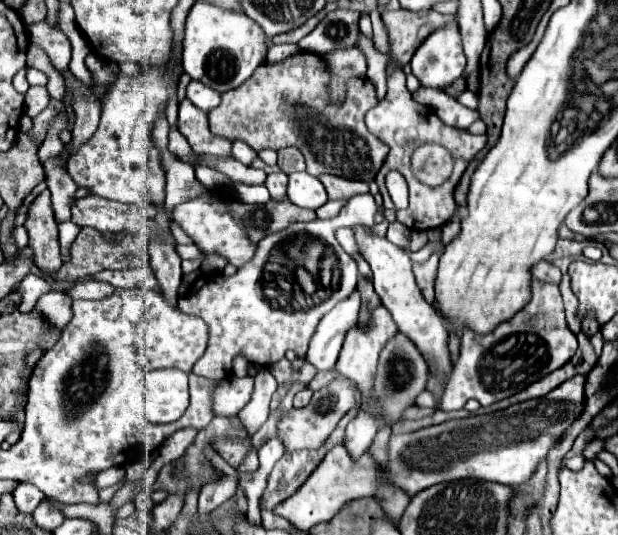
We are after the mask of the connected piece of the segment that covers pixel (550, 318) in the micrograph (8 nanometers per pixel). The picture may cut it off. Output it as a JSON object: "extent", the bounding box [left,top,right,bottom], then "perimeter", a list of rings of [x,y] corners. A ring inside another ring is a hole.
{"extent":[440,280,578,410],"perimeter":[[[532,280],[530,290],[530,302],[510,320],[500,322],[492,332],[478,334],[472,328],[462,330],[460,356],[440,400],[440,410],[460,410],[470,398],[476,398],[482,406],[500,402],[502,398],[508,398],[524,390],[528,384],[558,370],[574,356],[578,342],[566,324],[558,286]]]}

